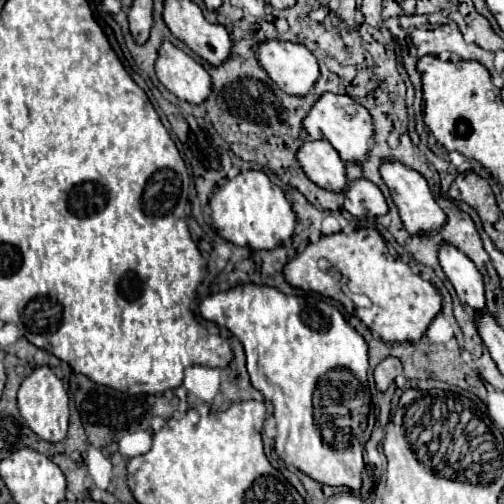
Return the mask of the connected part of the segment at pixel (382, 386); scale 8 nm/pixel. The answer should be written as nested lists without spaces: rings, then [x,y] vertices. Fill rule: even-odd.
[[[386,357],[382,363],[376,365],[374,369],[374,379],[376,379],[376,387],[380,391],[386,391],[388,385],[402,373],[402,363],[396,357]]]

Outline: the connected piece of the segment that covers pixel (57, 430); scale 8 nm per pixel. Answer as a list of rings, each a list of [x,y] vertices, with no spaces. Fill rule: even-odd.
[[[38,367],[34,369],[20,385],[18,391],[18,409],[28,423],[28,427],[44,441],[58,443],[66,437],[68,429],[68,393],[62,385],[62,381],[54,375],[50,367]]]

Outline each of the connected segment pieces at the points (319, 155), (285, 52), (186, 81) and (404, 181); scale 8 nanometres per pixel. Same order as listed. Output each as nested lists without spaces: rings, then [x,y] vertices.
[[[326,139],[304,141],[296,151],[296,161],[306,177],[316,185],[332,191],[344,191],[348,183],[344,161]]]
[[[266,39],[256,45],[256,59],[268,77],[290,95],[306,95],[320,77],[314,55],[300,43]]]
[[[170,41],[160,45],[154,71],[158,81],[182,101],[196,105],[210,93],[210,75],[206,69]]]
[[[384,159],[380,163],[380,169],[378,171],[380,171],[386,187],[390,189],[390,197],[396,203],[398,213],[400,213],[400,219],[402,219],[402,223],[404,223],[404,227],[406,227],[408,233],[428,233],[428,231],[438,229],[446,221],[444,211],[434,201],[426,179],[418,171],[406,167],[404,163],[400,163],[396,159]]]

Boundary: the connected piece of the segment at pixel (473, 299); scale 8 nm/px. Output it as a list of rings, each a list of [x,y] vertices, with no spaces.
[[[442,243],[438,249],[438,261],[444,269],[448,281],[456,289],[462,303],[470,305],[476,311],[484,311],[484,285],[482,275],[474,263],[462,253],[456,251],[450,243]]]

